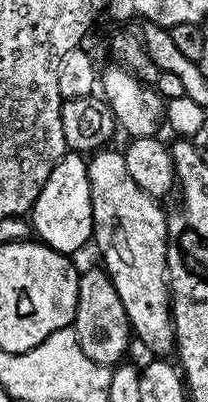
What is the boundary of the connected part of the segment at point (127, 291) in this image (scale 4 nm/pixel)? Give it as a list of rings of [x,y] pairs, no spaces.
[[[98,150],[89,157],[86,165],[90,193],[92,194],[92,218],[94,219],[93,243],[98,243],[98,252],[102,255],[101,263],[110,276],[112,286],[116,286],[116,294],[120,294],[120,302],[124,302],[124,310],[128,314],[131,333],[152,350],[155,357],[166,358],[175,351],[174,320],[170,317],[170,282],[166,278],[166,217],[159,201],[149,196],[136,184],[128,174],[125,158],[121,151],[108,152]]]

